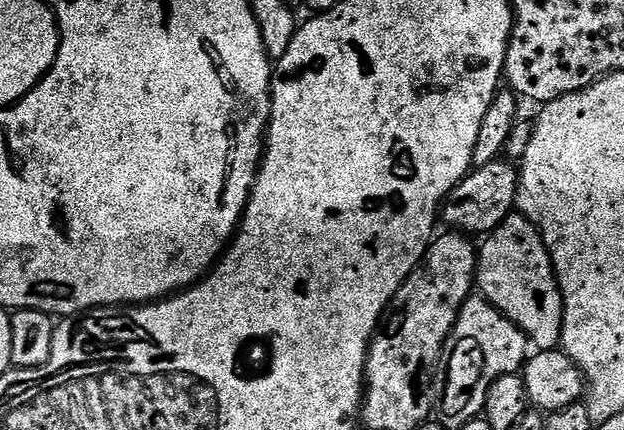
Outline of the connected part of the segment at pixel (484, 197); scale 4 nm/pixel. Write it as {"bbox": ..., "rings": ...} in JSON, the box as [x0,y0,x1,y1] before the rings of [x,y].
{"bbox":[441,159,519,235],"rings":[[[496,159],[472,168],[460,185],[441,206],[441,221],[448,230],[464,235],[486,235],[493,232],[516,208],[519,200],[519,170],[513,164]]]}

